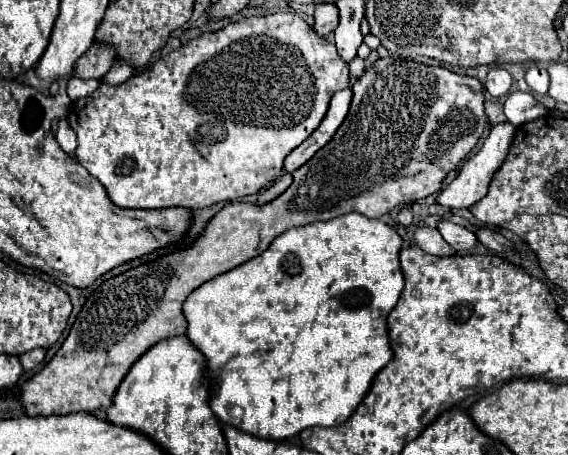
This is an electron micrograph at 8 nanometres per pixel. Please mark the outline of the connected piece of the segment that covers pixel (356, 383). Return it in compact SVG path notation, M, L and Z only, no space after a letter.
M347 213L329 221L315 221L301 227L291 227L285 233L281 233L257 259L251 259L249 263L243 263L241 267L235 267L233 271L227 271L225 275L213 277L209 283L203 283L185 299L183 305L183 317L187 321L187 339L191 345L203 353L207 359L207 367L213 373L213 387L209 395L209 407L219 417L221 423L239 427L247 433L253 433L263 439L287 439L297 435L299 431L307 427L333 427L351 417L351 413L357 409L357 405L365 399L369 393L375 375L391 361L391 345L387 335L387 315L395 307L401 291L403 291L403 273L399 269L399 249L401 249L401 237L399 233L389 227L387 223L379 219L367 219L359 213Z

